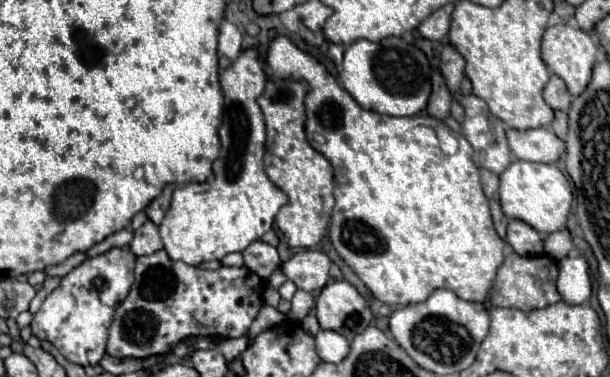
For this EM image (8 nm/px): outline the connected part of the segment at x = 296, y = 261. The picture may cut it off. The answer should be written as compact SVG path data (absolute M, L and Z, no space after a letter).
M305 249L295 253L291 259L283 261L279 267L287 279L291 279L303 291L323 289L329 279L329 257L315 249Z

